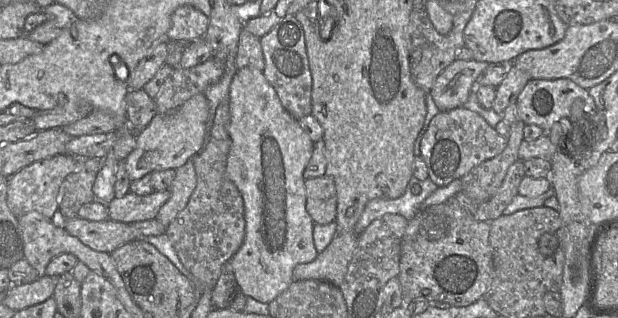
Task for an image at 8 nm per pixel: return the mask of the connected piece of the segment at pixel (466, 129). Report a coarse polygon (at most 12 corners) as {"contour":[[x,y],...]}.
{"contour":[[464,106],[434,116],[420,144],[438,187],[507,140]]}

